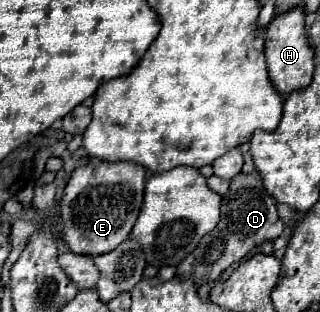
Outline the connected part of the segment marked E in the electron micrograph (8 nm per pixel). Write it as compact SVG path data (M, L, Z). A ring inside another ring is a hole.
M88 162L78 166L60 200L64 242L72 252L98 256L124 242L138 218L144 196L146 170L136 162Z

